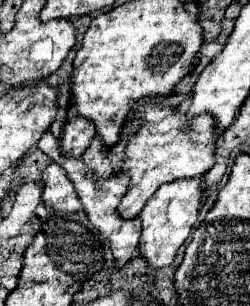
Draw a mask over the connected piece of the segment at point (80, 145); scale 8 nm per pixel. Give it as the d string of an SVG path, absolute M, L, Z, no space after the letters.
M73 115L63 129L63 137L61 137L61 149L63 153L71 155L71 157L81 157L83 151L89 147L89 143L95 137L95 125L91 121L87 121L85 117Z

